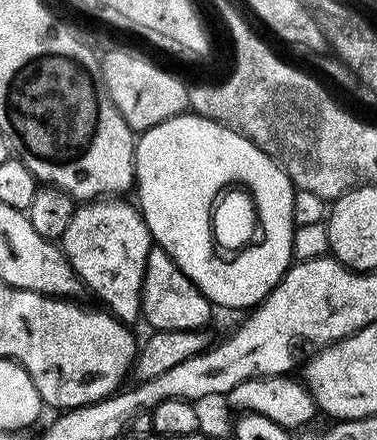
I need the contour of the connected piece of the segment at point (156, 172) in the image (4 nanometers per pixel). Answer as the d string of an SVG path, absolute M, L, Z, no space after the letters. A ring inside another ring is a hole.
M185 112L168 119L166 122L156 124L137 135L134 143L134 180L138 199L136 205L142 211L142 219L150 230L150 237L161 249L172 256L172 260L196 284L196 288L215 307L223 306L226 310L242 310L253 308L266 299L274 291L276 284L286 274L292 265L294 255L294 196L296 187L290 181L281 166L274 159L262 151L259 146L252 144L242 134L237 134L232 128L222 126L207 118L201 118L193 112Z

